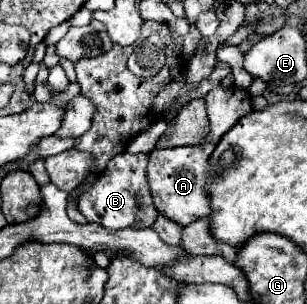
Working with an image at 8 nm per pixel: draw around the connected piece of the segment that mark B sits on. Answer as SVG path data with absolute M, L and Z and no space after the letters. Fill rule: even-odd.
M122 153L118 157L112 157L108 167L102 171L98 181L92 185L90 191L82 193L78 199L78 209L80 213L92 221L100 223L108 229L122 229L122 227L132 227L136 223L142 223L144 227L152 227L154 223L154 203L152 203L152 193L146 181L146 165L148 165L148 155L138 153ZM136 195L142 195L142 201L136 201Z

